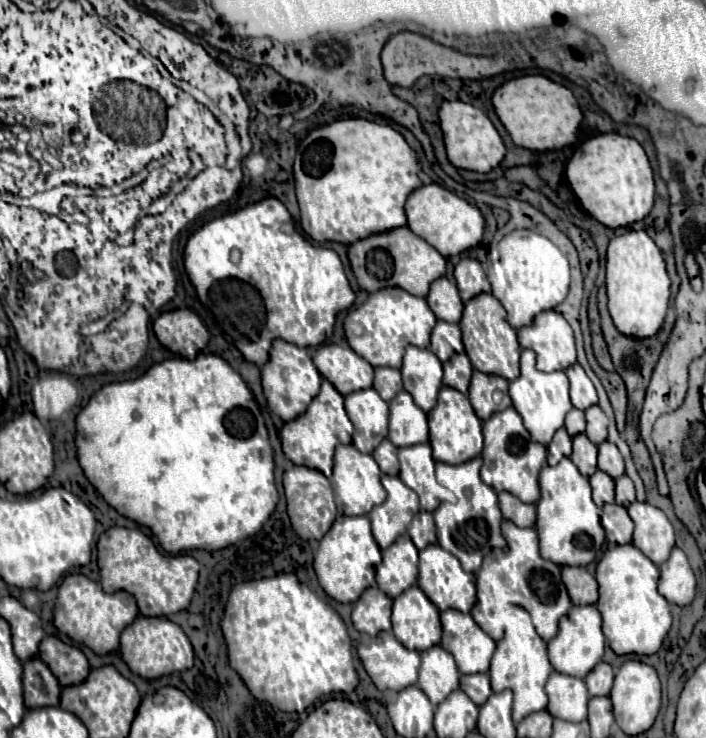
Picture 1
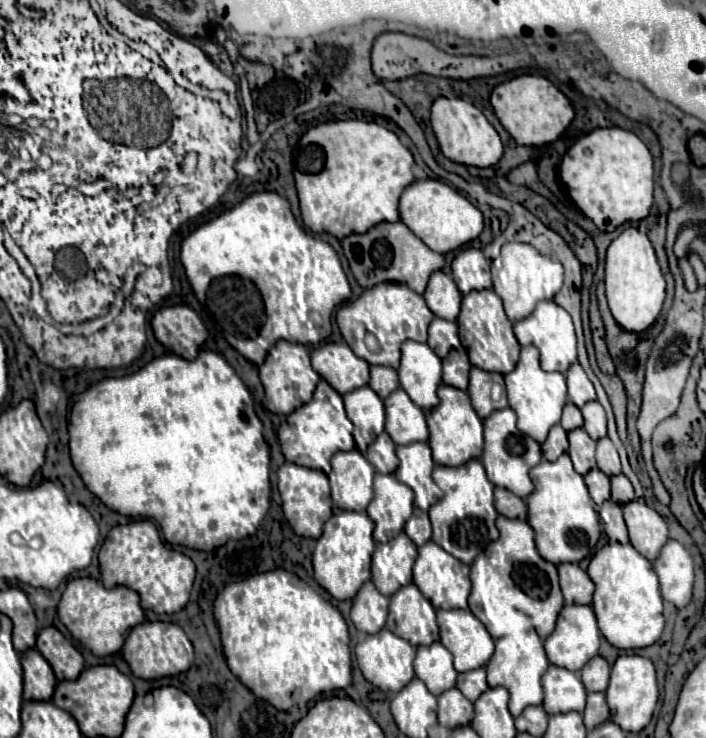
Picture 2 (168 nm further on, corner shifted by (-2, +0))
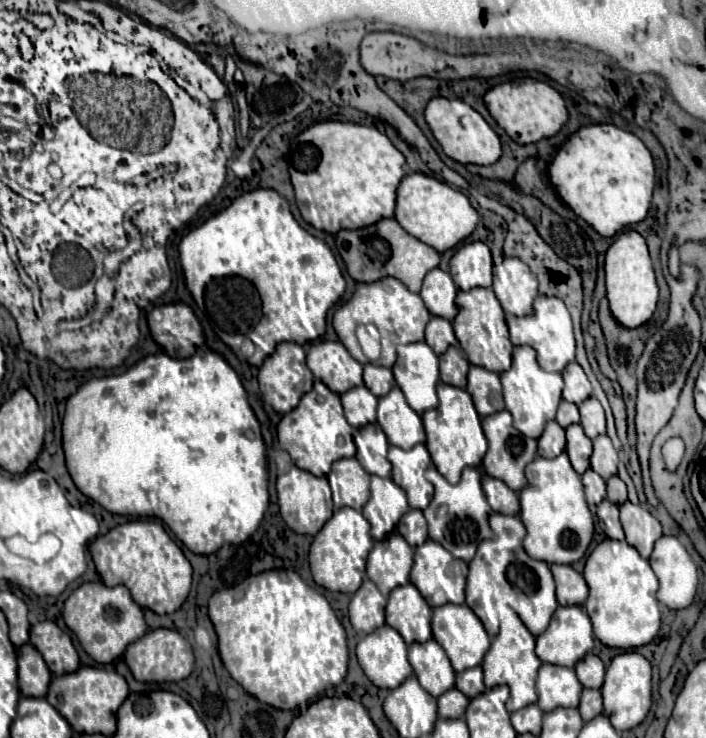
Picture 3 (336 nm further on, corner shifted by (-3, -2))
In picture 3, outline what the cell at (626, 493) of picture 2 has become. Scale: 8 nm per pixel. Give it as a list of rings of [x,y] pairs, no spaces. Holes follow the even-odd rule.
[[[617,475],[607,479],[607,499],[615,505],[621,505],[627,501],[627,487]]]

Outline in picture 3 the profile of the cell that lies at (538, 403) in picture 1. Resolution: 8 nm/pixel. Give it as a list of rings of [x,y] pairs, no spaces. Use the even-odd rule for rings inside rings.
[[[515,347],[513,349],[513,365],[509,371],[501,373],[503,399],[505,409],[513,415],[513,427],[527,437],[537,439],[543,433],[547,419],[555,419],[557,405],[561,401],[563,379],[561,373],[547,373],[537,365],[533,347]]]

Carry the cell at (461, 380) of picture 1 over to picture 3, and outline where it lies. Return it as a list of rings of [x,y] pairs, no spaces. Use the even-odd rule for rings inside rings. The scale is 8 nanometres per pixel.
[[[449,347],[439,357],[439,373],[441,373],[443,383],[455,385],[455,387],[465,387],[467,371],[469,371],[469,361],[465,359],[465,355],[459,347]]]

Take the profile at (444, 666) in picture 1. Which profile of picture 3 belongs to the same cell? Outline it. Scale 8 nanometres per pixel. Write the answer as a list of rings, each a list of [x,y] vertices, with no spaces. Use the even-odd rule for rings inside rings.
[[[435,639],[409,645],[407,659],[413,667],[415,677],[427,693],[439,697],[443,691],[449,691],[455,685],[455,671],[451,667],[451,661],[447,659],[443,647],[435,643]]]

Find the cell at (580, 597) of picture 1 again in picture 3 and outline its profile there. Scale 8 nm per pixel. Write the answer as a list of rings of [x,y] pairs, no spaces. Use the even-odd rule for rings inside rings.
[[[551,565],[551,573],[555,579],[555,595],[559,605],[581,605],[585,603],[589,589],[581,573],[577,573],[571,565]]]

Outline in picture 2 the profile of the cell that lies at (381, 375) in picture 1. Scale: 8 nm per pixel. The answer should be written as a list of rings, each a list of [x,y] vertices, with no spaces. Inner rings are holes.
[[[382,365],[370,367],[370,387],[372,387],[382,399],[386,399],[390,393],[394,393],[394,391],[400,387],[398,373],[396,373],[394,369],[382,367]]]

